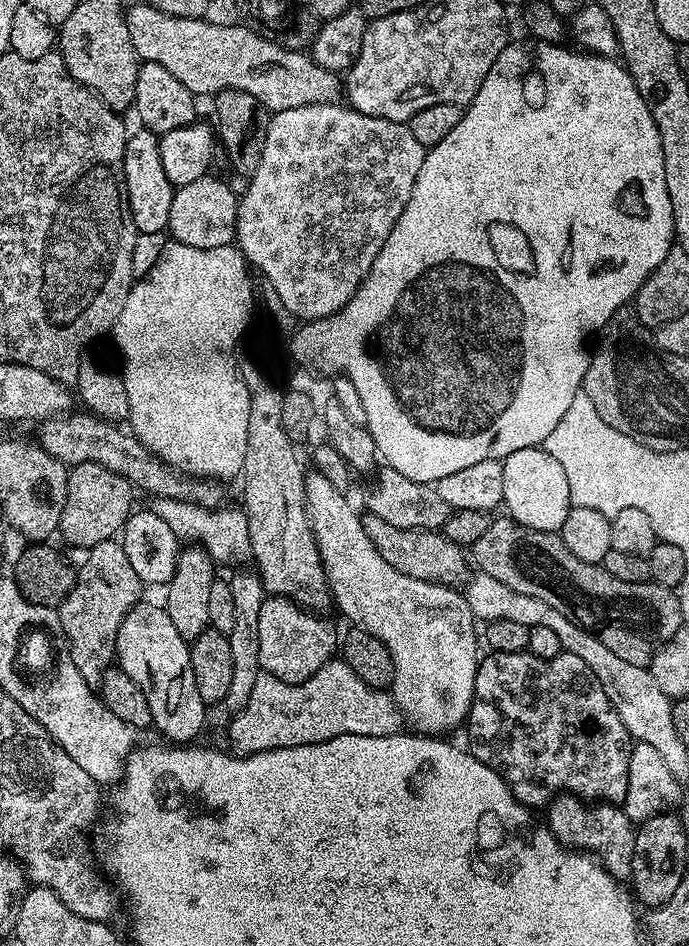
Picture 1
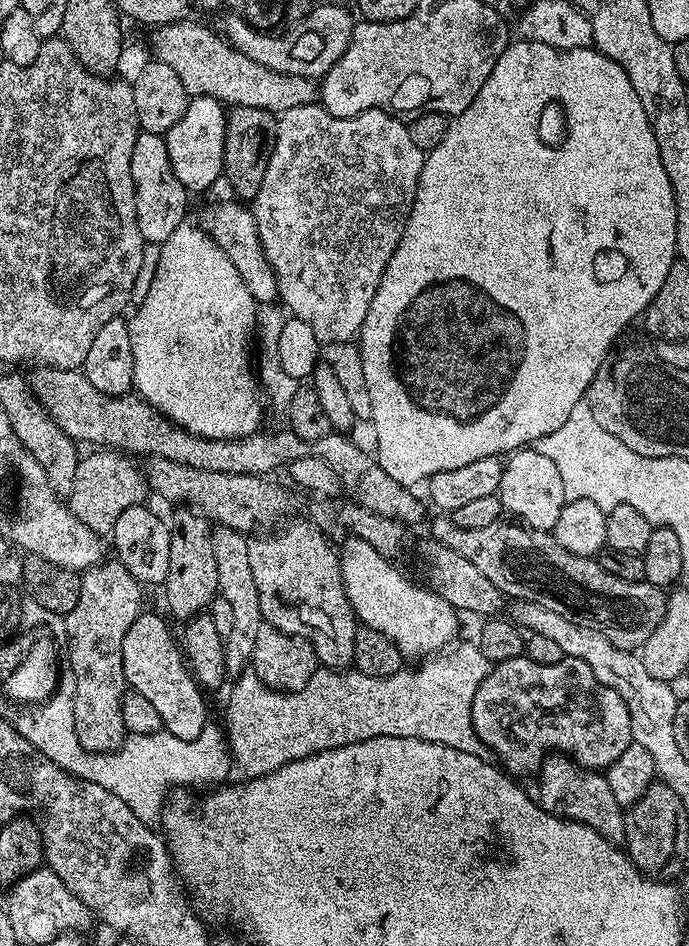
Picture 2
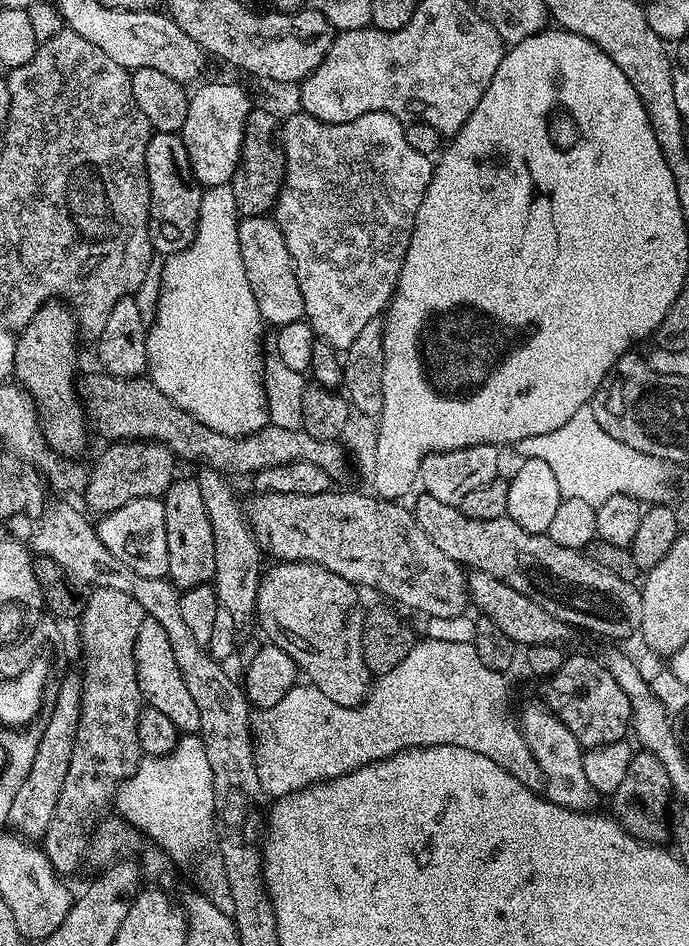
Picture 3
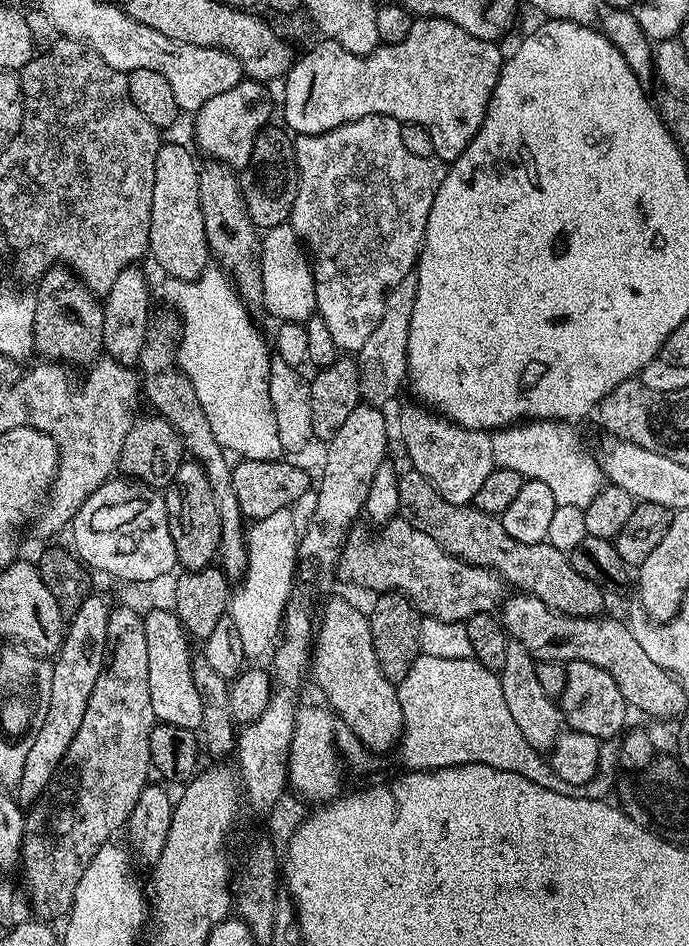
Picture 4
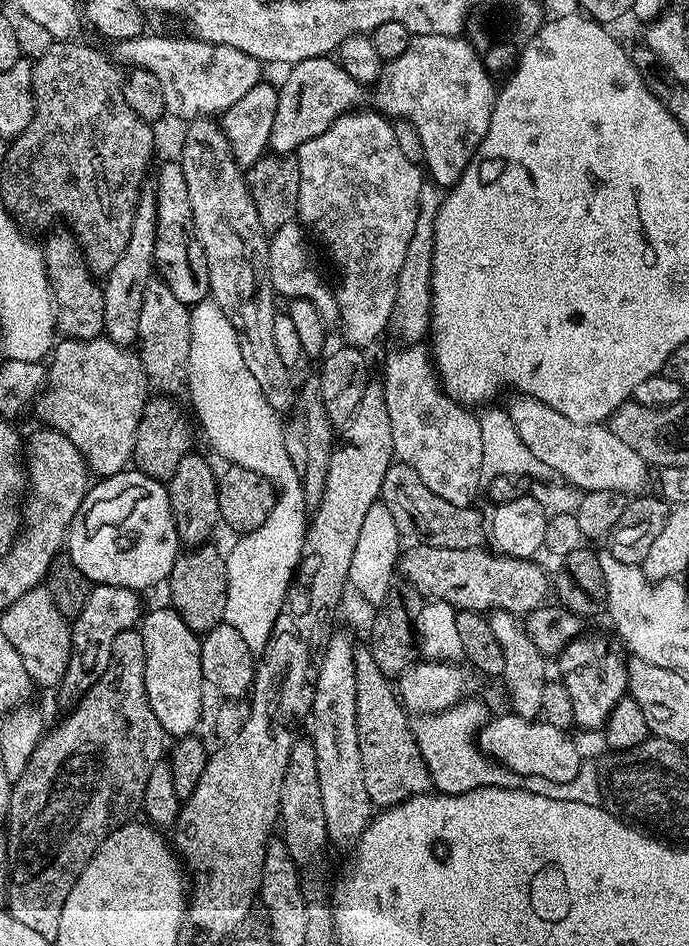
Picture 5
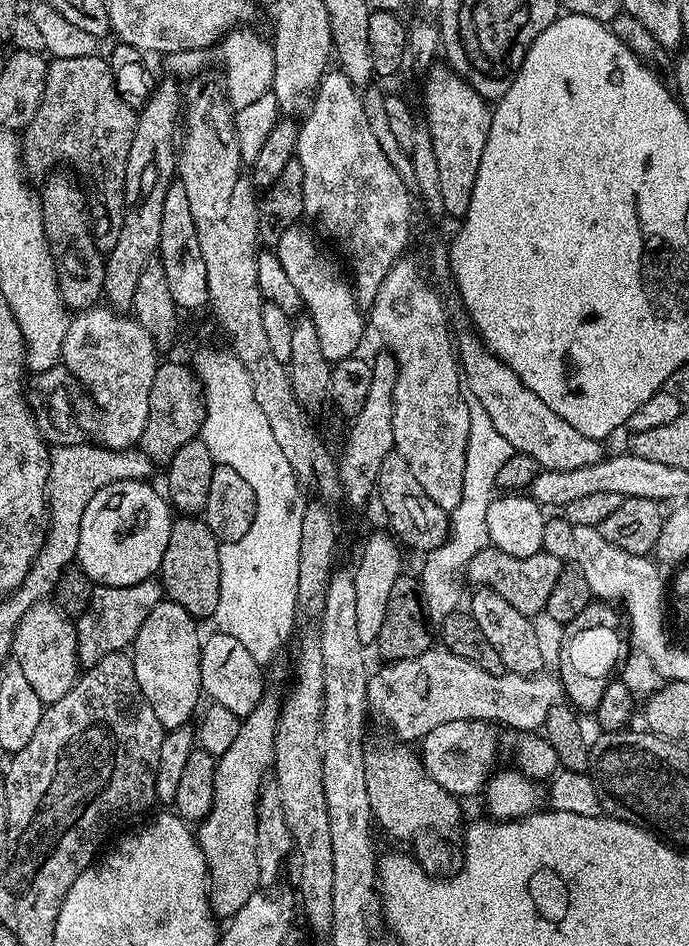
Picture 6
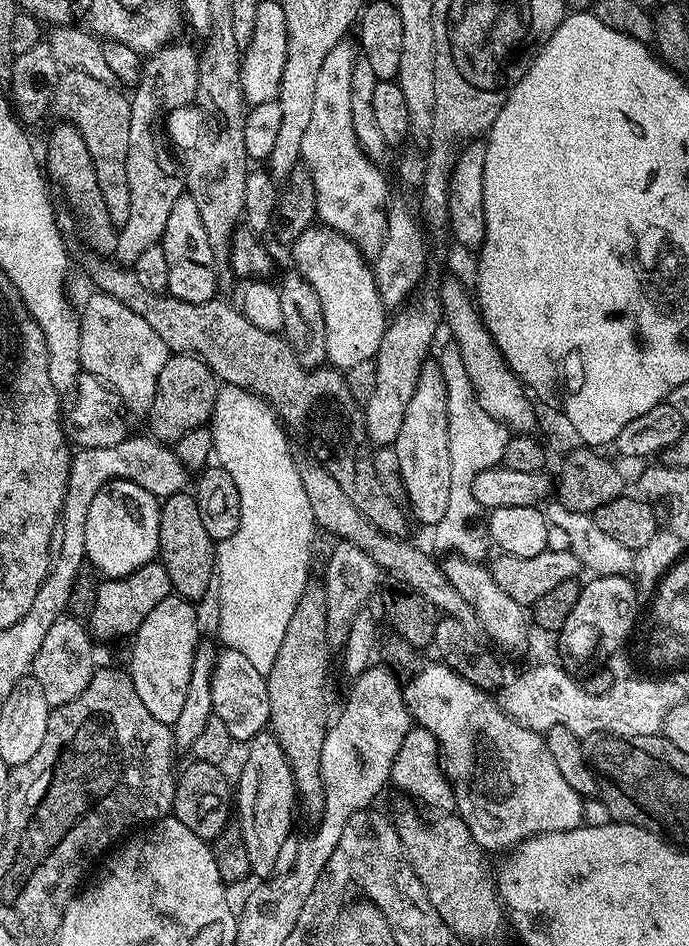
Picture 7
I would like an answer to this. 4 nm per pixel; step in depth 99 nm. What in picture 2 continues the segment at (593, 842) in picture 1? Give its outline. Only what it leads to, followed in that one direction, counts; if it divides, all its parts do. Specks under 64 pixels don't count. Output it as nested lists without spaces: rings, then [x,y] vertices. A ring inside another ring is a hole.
[[[548,754],[540,761],[538,777],[540,776],[540,796],[538,803],[542,810],[564,820],[577,820],[580,824],[590,826],[602,838],[613,842],[624,839],[625,809],[614,798],[608,779],[599,771],[581,768],[576,761],[563,754]]]

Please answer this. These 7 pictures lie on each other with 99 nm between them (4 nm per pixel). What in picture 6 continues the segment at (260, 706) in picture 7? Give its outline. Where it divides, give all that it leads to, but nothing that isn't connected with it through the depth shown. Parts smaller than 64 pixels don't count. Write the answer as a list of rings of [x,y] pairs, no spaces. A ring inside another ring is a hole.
[[[219,630],[213,633],[213,636],[205,635],[200,646],[203,695],[213,704],[226,706],[230,714],[241,718],[249,716],[266,691],[265,669],[258,662],[254,662],[254,657],[242,647],[238,638],[230,638],[230,634]]]

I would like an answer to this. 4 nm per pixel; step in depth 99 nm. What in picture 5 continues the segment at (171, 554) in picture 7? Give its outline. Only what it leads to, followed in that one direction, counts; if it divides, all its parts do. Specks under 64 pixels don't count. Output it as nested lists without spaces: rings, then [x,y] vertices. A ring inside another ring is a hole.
[[[211,543],[189,547],[177,556],[166,581],[166,589],[172,595],[171,607],[197,634],[208,632],[224,623],[226,590],[228,589],[228,566],[223,551],[212,548]]]

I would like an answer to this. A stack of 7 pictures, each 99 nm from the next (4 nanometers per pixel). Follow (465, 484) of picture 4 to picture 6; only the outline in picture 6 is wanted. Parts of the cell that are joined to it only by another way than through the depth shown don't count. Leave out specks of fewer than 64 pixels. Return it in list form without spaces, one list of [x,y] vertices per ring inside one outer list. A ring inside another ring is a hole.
[[[401,258],[390,266],[382,286],[370,309],[370,324],[380,331],[383,347],[397,362],[397,385],[393,394],[394,451],[406,458],[410,474],[418,478],[418,486],[430,494],[437,506],[451,514],[462,502],[462,474],[466,470],[466,438],[470,434],[470,404],[462,391],[462,375],[458,367],[457,349],[453,333],[448,333],[448,316],[444,313],[441,293],[425,277],[419,276],[420,268],[409,258]]]

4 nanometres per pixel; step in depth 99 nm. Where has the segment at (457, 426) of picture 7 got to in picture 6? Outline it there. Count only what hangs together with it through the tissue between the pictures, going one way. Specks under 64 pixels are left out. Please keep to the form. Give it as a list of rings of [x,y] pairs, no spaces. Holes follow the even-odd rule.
[[[480,404],[470,407],[470,434],[466,438],[466,470],[462,474],[462,502],[450,514],[448,540],[442,542],[433,552],[423,557],[424,569],[418,572],[420,592],[423,594],[424,608],[429,619],[436,624],[459,609],[462,598],[462,582],[469,562],[482,549],[489,547],[488,531],[484,521],[486,501],[496,488],[498,470],[513,454],[510,442],[502,438],[493,422]]]

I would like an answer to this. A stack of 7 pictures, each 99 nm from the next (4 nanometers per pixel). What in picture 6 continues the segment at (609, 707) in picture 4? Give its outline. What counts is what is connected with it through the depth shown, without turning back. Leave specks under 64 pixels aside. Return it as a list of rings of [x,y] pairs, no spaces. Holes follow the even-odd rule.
[[[593,602],[587,610],[578,614],[566,625],[572,631],[560,644],[560,672],[558,679],[564,686],[564,695],[571,707],[577,710],[594,710],[606,694],[608,681],[617,675],[616,667],[624,656],[624,640],[616,627],[621,627],[622,620],[617,609],[604,602]],[[613,608],[613,609],[612,609]],[[620,619],[620,620],[619,620]],[[572,699],[572,700],[571,700]]]

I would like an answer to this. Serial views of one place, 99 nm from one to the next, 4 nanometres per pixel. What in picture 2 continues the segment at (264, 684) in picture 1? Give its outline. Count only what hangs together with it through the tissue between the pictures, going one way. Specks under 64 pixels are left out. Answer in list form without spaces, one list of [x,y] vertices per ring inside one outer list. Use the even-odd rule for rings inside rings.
[[[479,643],[459,644],[449,647],[446,654],[436,654],[425,659],[421,663],[424,665],[413,672],[401,670],[386,678],[370,678],[370,674],[355,670],[333,670],[320,666],[306,682],[306,686],[296,692],[277,692],[274,688],[266,687],[256,672],[241,672],[235,677],[233,684],[236,685],[228,696],[226,737],[232,760],[245,772],[245,777],[265,776],[315,752],[341,748],[379,736],[418,738],[426,742],[445,744],[454,750],[462,750],[475,756],[487,757],[488,747],[474,730],[472,703],[478,686],[486,678],[490,661],[482,654]]]

